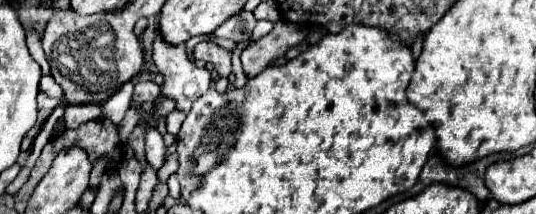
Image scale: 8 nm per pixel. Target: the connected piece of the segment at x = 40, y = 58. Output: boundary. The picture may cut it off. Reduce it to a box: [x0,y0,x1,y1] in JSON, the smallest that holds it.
[26,30,50,76]

